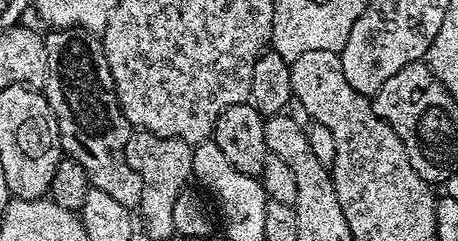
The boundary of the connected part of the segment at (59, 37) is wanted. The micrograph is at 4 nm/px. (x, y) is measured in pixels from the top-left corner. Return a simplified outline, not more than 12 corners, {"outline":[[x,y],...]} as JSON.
{"outline":[[94,32],[44,36],[43,94],[89,186],[141,206],[131,124]]}

